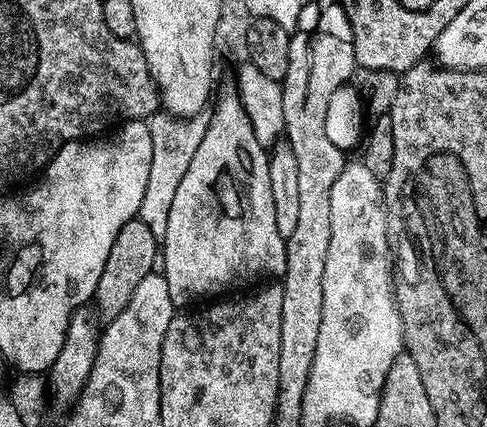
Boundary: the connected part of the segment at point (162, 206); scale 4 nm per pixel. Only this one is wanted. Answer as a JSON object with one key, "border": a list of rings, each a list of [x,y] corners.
{"border":[[[160,110],[147,121],[147,126],[154,142],[154,158],[150,158],[150,182],[146,182],[146,194],[142,194],[138,219],[150,226],[150,234],[160,242],[166,234],[170,202],[174,202],[178,182],[182,182],[186,170],[190,170],[190,158],[194,158],[194,150],[198,150],[198,142],[202,142],[206,120],[203,115],[181,118]]]}

